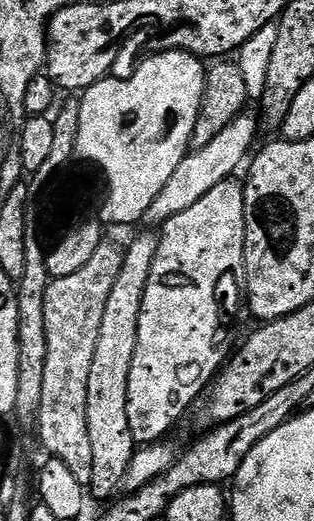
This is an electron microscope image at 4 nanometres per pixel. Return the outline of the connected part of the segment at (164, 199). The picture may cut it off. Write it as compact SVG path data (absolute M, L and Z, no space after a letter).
M250 113L238 115L233 122L225 125L225 129L221 129L221 133L217 133L217 137L213 137L213 141L209 141L209 145L205 145L205 149L192 150L184 157L181 165L177 165L173 177L169 177L165 189L157 193L157 201L149 205L145 216L146 222L156 223L156 225L168 223L173 217L177 217L177 213L185 213L185 209L197 205L197 201L201 201L201 197L205 197L209 189L214 189L217 185L221 185L221 181L232 178L236 174L235 170L243 162L243 166L248 162L256 146L255 134L261 131L260 120L254 114L252 115Z

